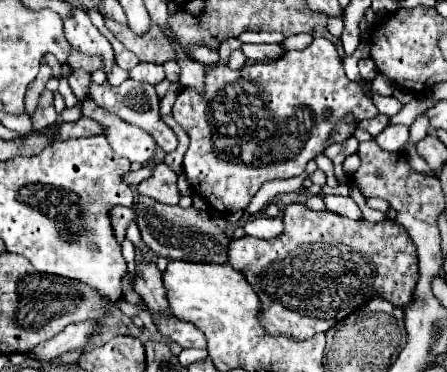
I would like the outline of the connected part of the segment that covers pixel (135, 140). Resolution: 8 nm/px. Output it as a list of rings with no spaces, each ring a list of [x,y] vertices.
[[[92,99],[82,101],[82,117],[94,119],[104,129],[104,137],[112,149],[132,163],[146,163],[154,157],[156,141],[144,133],[144,129],[134,127],[128,121],[100,109]]]

